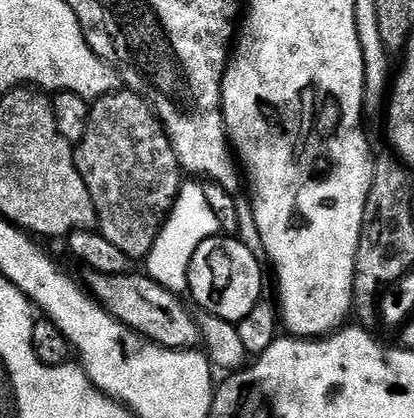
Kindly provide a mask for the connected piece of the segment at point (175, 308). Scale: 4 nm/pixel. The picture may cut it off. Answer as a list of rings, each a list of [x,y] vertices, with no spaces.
[[[95,271],[90,280],[91,286],[95,288],[92,291],[93,299],[105,305],[126,327],[134,329],[151,344],[171,350],[197,349],[200,344],[200,324],[186,313],[185,306],[180,302],[182,300],[153,280],[141,280],[136,275],[106,275]]]

